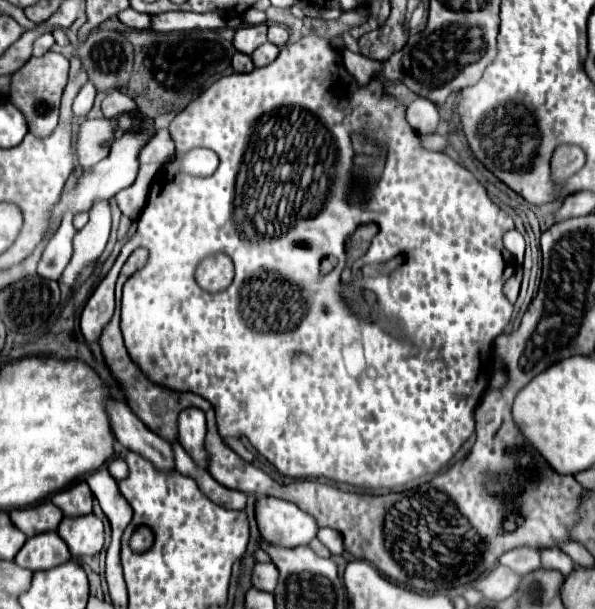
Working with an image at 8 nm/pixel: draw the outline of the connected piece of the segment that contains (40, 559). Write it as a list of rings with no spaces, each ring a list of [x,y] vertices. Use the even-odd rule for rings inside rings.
[[[54,531],[30,537],[16,555],[16,563],[30,571],[52,569],[66,561],[70,561],[70,551]]]

